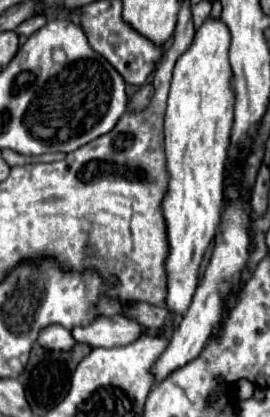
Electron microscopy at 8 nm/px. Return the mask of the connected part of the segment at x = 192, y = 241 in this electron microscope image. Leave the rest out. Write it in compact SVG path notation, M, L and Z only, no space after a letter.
M206 19L206 23L196 31L192 47L176 61L168 95L164 117L168 189L162 199L162 213L166 219L166 237L170 247L166 257L166 309L176 315L184 315L190 307L198 285L202 257L220 225L224 167L228 157L226 151L234 117L228 47L228 27L222 21Z

